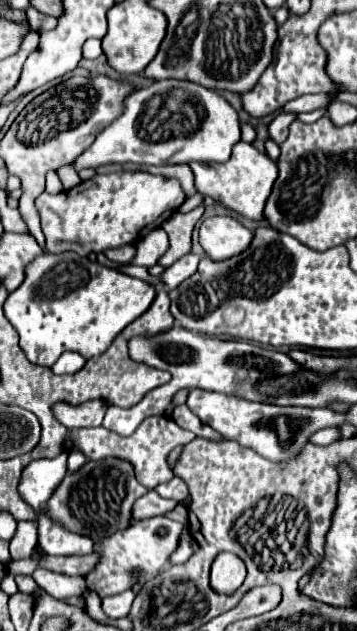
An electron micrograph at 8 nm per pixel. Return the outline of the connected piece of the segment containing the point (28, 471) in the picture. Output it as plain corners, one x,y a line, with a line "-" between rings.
67,453
55,459
31,461
23,469
19,481
19,493
21,499
33,507
37,517
45,507
45,503
51,499
53,489
57,489
57,485
63,481
65,475
67,475

